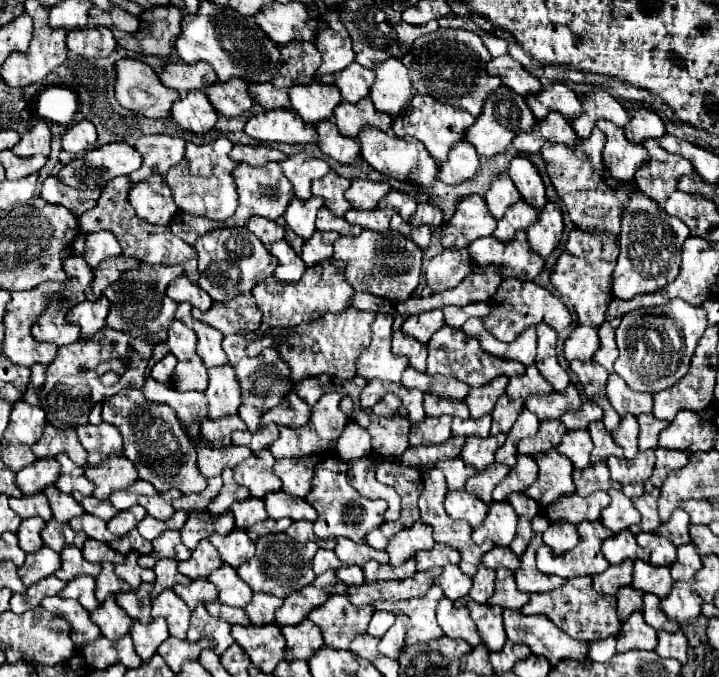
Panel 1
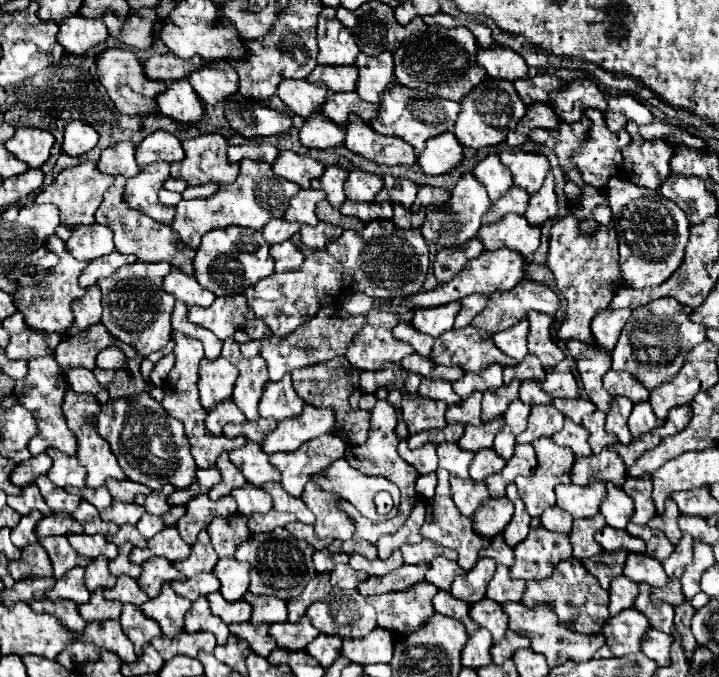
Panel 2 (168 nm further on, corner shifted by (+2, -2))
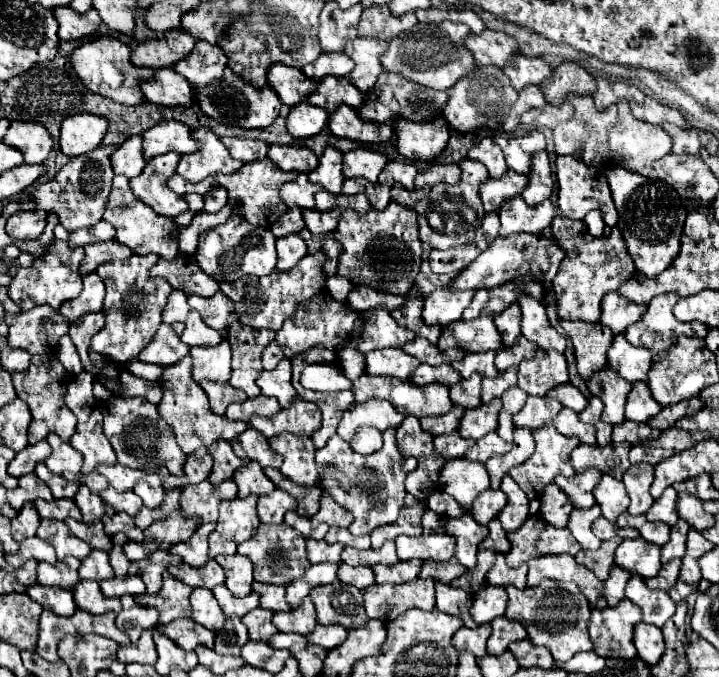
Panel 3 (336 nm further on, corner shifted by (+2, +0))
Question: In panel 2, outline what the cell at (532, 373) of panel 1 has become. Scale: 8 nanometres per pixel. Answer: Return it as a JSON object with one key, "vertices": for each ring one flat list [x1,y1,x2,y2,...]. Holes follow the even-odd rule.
{"vertices":[[526,355,516,367,504,367,504,383,512,379,544,379,544,367,536,355]]}

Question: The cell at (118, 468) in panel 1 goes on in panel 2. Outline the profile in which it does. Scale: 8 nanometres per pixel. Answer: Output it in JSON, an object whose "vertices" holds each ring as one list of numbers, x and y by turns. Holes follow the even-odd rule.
{"vertices":[[72,389,66,391,64,395,64,415,66,415,66,421,68,421,68,427,76,433,76,439,78,439,78,451,76,451,76,457,80,461,80,465,86,467,88,475,86,475,86,485,88,487,100,487,104,485,108,479,126,479,124,471,120,469,120,465,116,463,116,457,112,455,110,447,108,447,108,441,102,439,96,431,96,415,100,413,100,403,92,397,92,395,78,395,74,393]]}

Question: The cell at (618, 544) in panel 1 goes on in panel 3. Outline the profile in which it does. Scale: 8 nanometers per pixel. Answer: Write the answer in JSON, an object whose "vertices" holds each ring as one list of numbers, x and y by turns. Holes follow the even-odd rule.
{"vertices":[[600,517,600,519,596,519,596,521,594,521,592,531,594,531,594,535,596,535,598,539,602,539,602,541,612,539,616,533,620,533,620,531,618,531,610,521,606,521,604,517]]}

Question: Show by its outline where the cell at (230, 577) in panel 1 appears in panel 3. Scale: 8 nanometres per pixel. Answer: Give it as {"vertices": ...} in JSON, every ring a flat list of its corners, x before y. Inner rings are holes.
{"vertices":[[232,555,232,557,216,557,218,565,226,571,226,587,234,597,244,597,252,591,252,561,244,555]]}

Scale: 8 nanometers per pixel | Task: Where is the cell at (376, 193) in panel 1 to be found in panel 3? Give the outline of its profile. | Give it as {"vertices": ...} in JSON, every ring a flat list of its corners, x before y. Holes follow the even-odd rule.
{"vertices":[[354,149,354,151,344,153,342,173,344,173,346,179,364,177,368,181,376,181,386,163,388,163,388,159,382,153,378,153,378,151]]}

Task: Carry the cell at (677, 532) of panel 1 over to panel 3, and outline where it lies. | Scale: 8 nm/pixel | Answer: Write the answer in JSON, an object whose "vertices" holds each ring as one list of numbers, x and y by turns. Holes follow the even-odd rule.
{"vertices":[[668,487,662,497,652,505,652,509,646,513,646,519,648,521,656,521,656,523,666,523,666,525,676,525,678,521,678,515,676,515,676,491,672,487]]}

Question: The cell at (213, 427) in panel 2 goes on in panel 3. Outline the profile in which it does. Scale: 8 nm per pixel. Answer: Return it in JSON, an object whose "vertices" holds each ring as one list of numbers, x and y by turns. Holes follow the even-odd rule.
{"vertices":[[202,381,200,387,206,391,206,395,208,395,208,399,210,399,210,409,212,409,212,413,216,413,216,415,224,415,226,407,228,407,230,403,244,403,244,401,248,399,244,391,232,389,228,383,216,385,216,383,212,383,212,381]]}

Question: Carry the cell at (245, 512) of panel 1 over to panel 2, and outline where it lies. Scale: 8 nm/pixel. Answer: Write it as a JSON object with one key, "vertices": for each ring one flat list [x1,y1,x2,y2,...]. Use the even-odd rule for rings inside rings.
{"vertices":[[248,481,240,489,234,489,232,491,232,497,236,499,238,511,242,515,264,513,264,511,270,511,272,509,272,497,262,487,256,487,256,485,248,483]]}

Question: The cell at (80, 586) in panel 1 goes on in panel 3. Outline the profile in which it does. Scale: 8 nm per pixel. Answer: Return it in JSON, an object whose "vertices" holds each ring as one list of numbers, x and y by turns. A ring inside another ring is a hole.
{"vertices":[[66,557,64,563,56,563,56,565,38,563,38,583,72,589,72,585,80,581,78,567,80,567,80,561,76,557]]}

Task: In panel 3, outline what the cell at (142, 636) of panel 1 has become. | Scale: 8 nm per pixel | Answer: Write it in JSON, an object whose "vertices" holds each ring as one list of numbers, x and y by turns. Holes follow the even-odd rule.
{"vertices":[[124,595,120,601,122,601,122,611,116,617,116,625,118,629,124,629,130,641,136,645,142,631,154,629,158,625,158,613,152,607,136,605,132,595]]}

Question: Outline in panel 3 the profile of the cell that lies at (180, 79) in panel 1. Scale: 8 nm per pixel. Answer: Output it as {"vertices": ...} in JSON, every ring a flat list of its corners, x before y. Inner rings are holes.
{"vertices":[[170,31,160,39,150,39,140,43,132,51,132,63,136,67,150,67,154,71,164,67,174,67,176,61,182,61,192,53,196,39,186,31],[148,63,148,65,142,65]]}

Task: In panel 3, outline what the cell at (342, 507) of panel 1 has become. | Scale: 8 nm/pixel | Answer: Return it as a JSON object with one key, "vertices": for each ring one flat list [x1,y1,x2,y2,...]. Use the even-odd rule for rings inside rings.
{"vertices":[[324,493,324,497,320,499,320,509,312,517,312,525,320,525,320,523,328,523,336,527,350,527,352,515,346,509,342,509,328,493]]}

